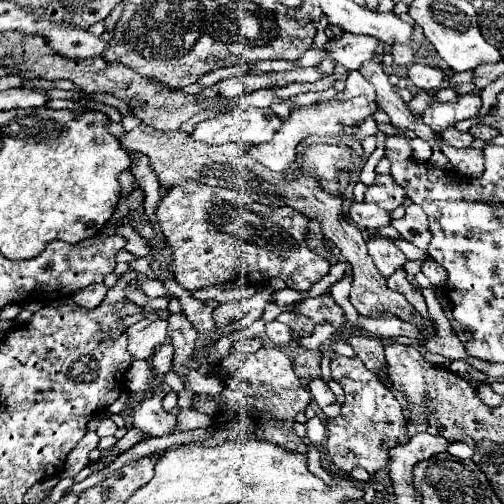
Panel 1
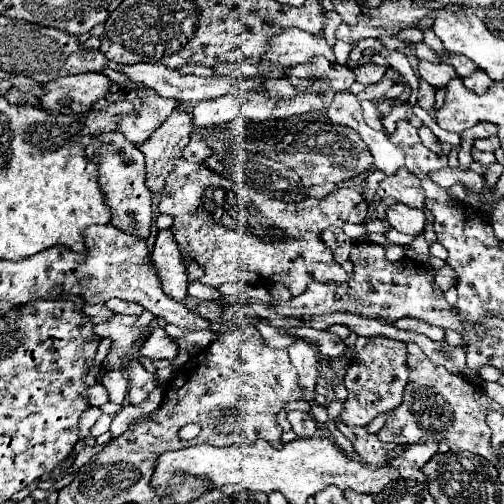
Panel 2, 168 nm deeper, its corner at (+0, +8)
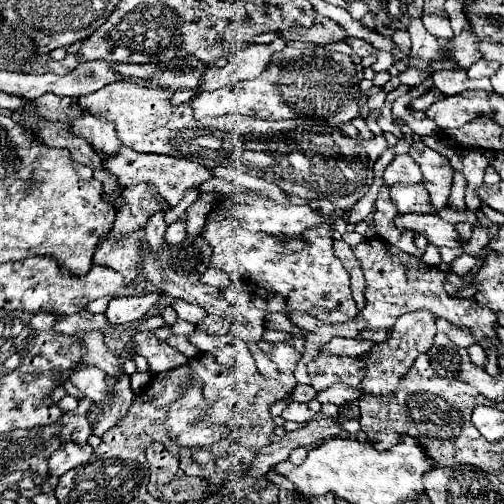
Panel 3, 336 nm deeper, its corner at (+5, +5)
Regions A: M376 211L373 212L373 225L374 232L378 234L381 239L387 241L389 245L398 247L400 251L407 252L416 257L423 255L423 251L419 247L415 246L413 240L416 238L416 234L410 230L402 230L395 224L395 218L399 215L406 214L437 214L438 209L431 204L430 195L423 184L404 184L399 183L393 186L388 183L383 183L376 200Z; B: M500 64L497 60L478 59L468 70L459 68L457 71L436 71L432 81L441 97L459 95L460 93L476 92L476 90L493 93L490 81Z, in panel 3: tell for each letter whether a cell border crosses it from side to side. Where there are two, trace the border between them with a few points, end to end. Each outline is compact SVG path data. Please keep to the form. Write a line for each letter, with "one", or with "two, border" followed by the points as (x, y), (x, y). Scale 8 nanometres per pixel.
A: two, border (390, 186), (390, 201), (400, 214)
B: two, border (467, 70), (467, 75), (471, 79), (483, 76), (489, 78)

